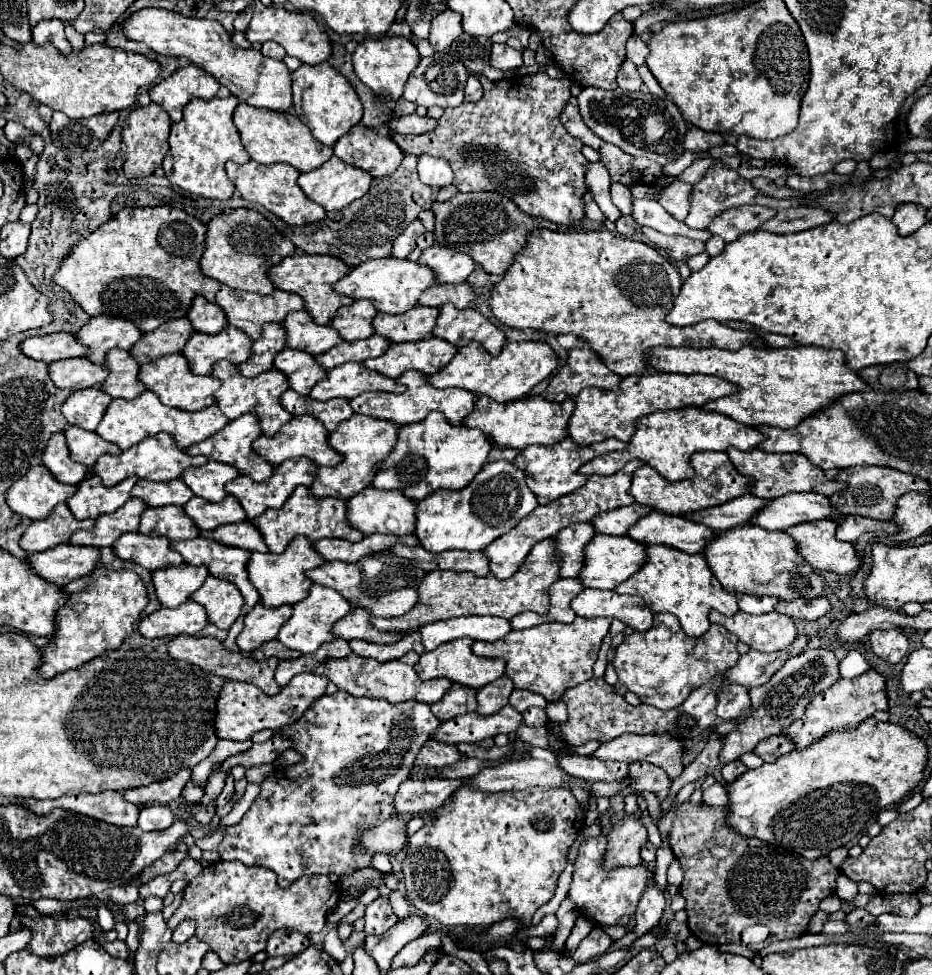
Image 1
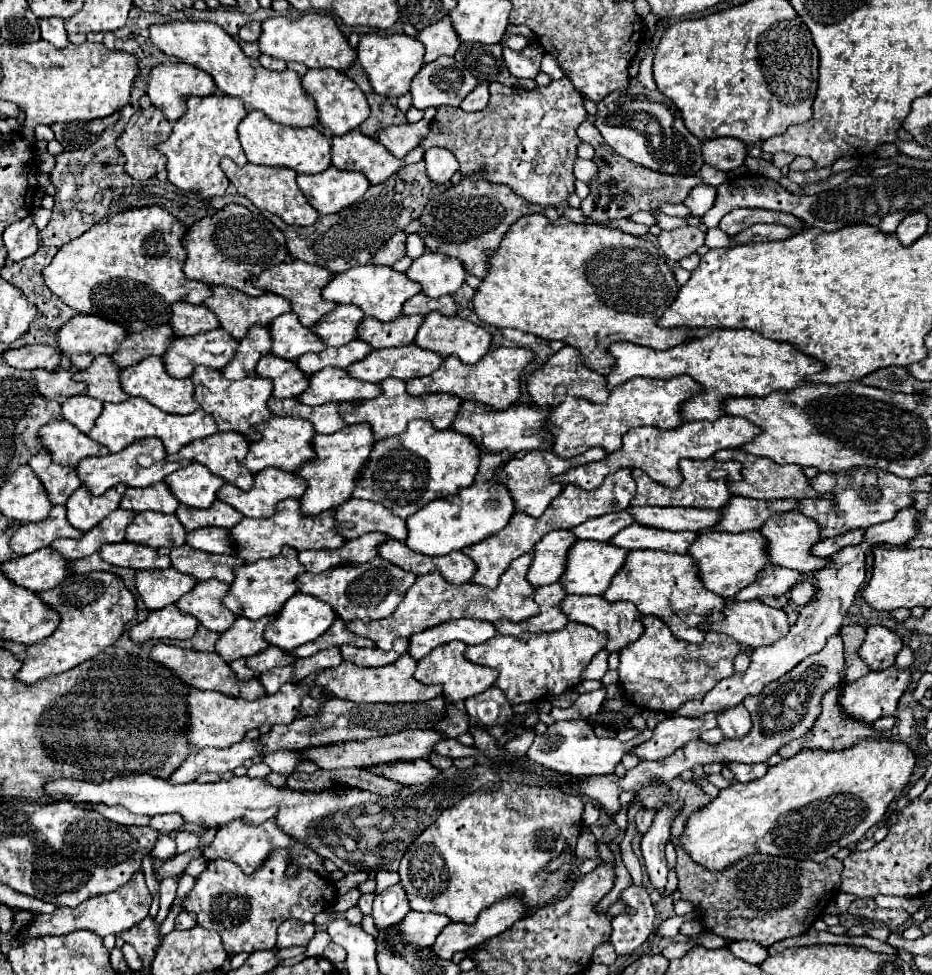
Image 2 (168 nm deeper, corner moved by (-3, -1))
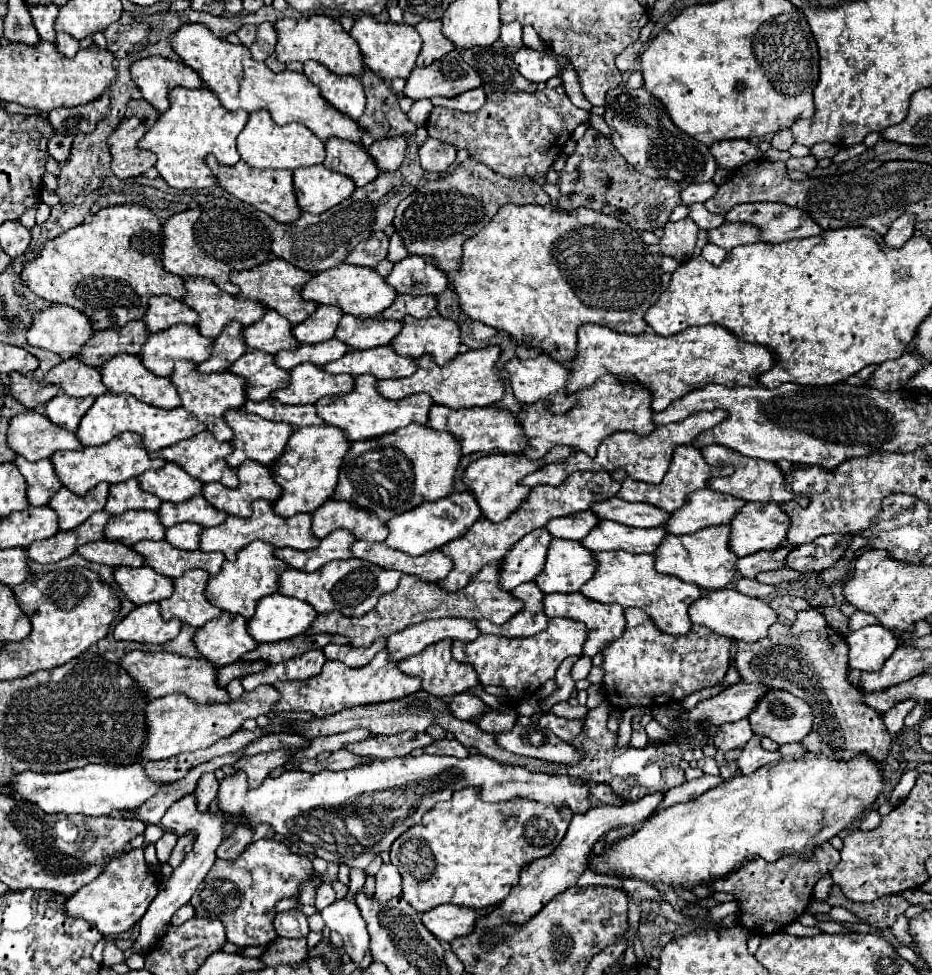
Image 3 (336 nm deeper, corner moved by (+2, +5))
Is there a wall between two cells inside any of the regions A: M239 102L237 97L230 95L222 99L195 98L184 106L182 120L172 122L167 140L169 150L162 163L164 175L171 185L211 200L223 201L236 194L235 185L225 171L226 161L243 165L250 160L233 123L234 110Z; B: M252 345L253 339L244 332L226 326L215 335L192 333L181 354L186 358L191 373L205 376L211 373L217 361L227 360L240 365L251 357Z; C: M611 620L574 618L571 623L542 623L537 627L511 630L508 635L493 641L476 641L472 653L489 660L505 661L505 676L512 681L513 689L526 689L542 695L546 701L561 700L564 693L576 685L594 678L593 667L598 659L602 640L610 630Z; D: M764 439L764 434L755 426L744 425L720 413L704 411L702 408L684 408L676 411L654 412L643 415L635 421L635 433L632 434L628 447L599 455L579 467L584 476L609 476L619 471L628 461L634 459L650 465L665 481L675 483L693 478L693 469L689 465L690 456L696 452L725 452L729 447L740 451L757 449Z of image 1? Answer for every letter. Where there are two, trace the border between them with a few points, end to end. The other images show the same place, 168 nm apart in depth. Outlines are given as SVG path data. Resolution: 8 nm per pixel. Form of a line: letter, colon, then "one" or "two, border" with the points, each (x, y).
A: one
B: one
C: one
D: one

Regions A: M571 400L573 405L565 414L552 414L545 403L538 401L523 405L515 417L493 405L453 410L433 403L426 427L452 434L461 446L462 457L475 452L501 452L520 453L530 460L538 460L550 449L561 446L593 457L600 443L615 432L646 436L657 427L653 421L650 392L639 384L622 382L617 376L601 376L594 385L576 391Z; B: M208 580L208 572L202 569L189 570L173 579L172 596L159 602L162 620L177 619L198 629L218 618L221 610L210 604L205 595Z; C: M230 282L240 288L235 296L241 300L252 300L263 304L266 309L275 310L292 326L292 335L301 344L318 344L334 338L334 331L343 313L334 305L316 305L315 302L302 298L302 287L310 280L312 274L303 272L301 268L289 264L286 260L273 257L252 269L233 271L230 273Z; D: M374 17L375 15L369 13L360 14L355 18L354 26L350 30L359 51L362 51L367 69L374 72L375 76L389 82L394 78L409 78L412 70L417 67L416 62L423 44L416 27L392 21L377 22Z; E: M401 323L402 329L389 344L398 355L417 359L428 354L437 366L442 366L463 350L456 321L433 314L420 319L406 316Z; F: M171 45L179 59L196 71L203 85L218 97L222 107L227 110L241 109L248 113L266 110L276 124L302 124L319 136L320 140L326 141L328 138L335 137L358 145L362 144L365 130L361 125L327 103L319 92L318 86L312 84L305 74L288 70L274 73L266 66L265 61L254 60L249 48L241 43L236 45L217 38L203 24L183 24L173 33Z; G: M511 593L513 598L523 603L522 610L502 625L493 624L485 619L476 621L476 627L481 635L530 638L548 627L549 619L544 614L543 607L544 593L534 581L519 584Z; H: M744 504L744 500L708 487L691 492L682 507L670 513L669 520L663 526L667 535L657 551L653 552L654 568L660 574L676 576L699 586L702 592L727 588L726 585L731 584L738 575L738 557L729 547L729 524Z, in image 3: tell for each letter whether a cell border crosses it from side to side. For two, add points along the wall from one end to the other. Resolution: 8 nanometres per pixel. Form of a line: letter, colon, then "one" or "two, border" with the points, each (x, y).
A: two, border (515, 416), (526, 439), (526, 445), (520, 452)
B: one
C: two, border (318, 305), (306, 319), (292, 327)
D: one
E: one
F: one
G: one
H: two, border (728, 525), (710, 525), (691, 533), (677, 535), (667, 533)

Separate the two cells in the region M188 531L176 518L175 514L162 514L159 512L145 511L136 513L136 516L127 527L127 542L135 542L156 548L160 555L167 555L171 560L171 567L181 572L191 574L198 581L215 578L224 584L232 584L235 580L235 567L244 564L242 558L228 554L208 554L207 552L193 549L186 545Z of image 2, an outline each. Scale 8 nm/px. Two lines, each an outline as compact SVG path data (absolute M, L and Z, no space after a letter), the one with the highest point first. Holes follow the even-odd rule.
M145 511L136 516L127 527L127 542L135 542L159 549L186 545L188 531L175 514Z
M192 546L161 547L157 549L160 555L167 555L171 567L181 572L191 574L198 581L215 578L224 584L232 584L235 580L235 567L244 564L242 558L228 554L208 554L193 549Z

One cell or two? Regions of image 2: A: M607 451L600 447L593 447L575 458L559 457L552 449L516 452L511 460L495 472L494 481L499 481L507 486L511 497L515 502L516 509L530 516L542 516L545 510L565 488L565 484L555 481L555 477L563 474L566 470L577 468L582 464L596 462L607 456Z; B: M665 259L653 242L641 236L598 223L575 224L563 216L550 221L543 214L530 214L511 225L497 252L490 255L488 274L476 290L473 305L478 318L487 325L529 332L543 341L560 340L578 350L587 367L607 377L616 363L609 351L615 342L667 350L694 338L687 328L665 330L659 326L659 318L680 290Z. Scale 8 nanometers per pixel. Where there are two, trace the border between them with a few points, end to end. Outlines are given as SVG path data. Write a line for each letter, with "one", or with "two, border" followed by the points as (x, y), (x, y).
A: one
B: one

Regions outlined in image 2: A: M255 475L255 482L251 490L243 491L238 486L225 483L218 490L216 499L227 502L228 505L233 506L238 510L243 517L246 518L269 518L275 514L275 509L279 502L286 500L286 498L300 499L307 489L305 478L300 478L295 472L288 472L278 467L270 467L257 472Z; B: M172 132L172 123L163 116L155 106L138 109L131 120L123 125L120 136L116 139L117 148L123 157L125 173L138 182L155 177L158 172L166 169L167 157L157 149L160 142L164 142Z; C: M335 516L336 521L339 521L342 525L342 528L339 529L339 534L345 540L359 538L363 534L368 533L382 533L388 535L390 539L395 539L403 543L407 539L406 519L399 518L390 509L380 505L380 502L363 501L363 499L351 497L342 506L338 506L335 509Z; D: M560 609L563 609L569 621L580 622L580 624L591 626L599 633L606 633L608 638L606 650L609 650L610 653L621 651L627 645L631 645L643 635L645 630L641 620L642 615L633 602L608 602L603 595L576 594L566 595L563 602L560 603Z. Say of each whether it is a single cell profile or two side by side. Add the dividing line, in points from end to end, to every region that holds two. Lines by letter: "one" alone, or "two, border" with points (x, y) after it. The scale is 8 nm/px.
A: one
B: one
C: one
D: one

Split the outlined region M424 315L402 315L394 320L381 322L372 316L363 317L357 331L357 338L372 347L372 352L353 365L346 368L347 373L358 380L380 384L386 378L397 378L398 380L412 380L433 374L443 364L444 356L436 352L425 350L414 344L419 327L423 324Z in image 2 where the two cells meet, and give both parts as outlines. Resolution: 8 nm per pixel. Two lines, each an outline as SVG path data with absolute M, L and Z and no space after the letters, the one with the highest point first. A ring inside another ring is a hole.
M402 315L394 320L388 320L387 322L381 322L378 318L372 318L372 316L363 317L363 321L360 322L357 331L357 338L365 342L372 349L382 350L383 348L407 346L414 343L416 334L419 331L419 327L423 324L424 315Z
M417 344L372 349L371 354L346 368L358 380L380 384L386 378L412 380L433 374L443 364L444 356L425 350Z

